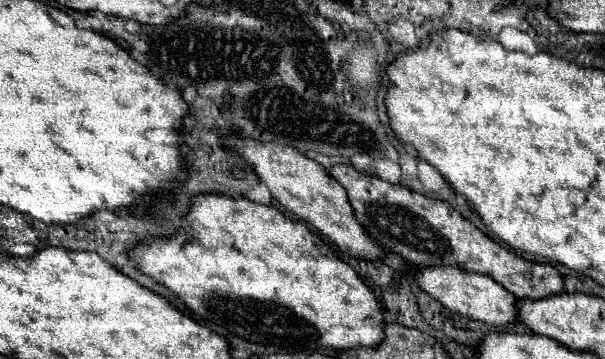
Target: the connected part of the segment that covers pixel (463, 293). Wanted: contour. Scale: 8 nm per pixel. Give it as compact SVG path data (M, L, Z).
M431 266L431 268L417 270L413 274L413 280L419 284L421 290L425 290L429 296L433 296L443 306L447 306L449 310L461 316L467 316L467 318L473 318L485 324L495 324L495 326L519 322L519 312L517 312L519 298L485 274L465 272L453 266Z

